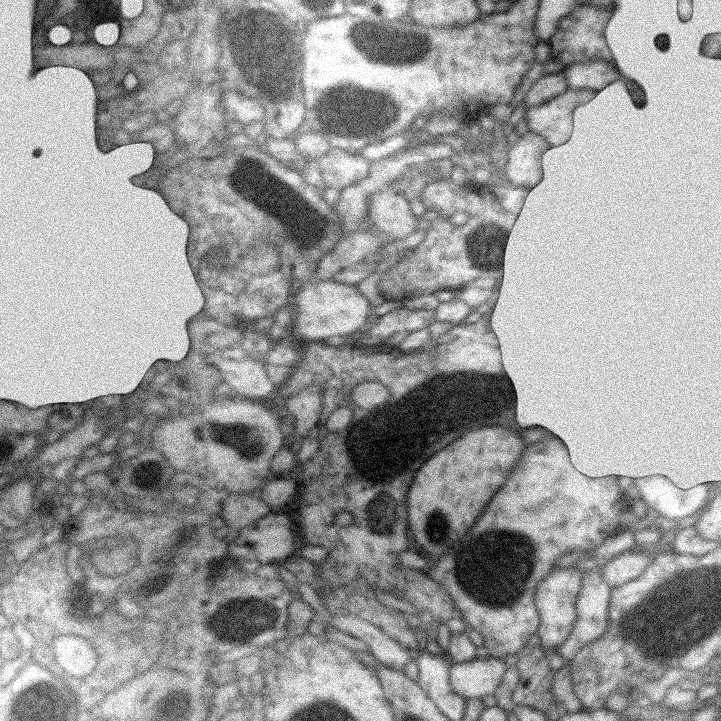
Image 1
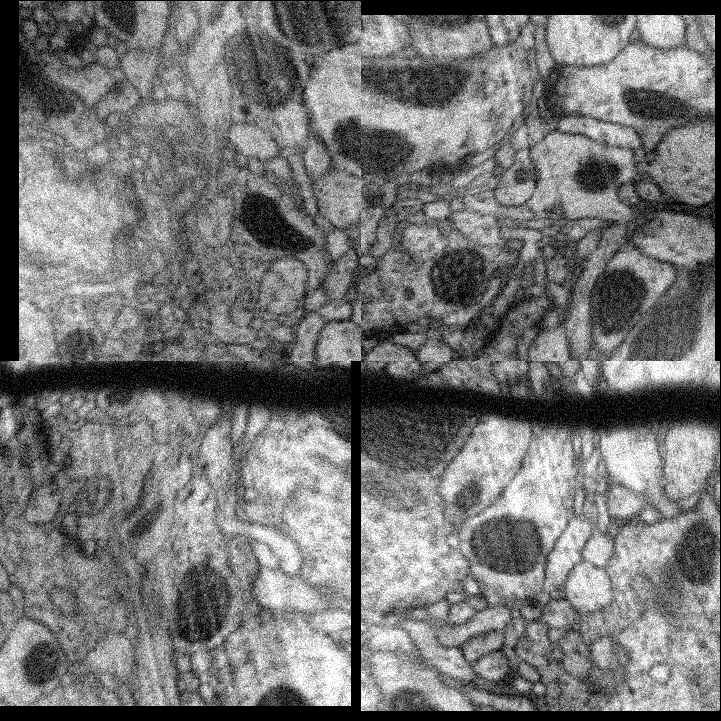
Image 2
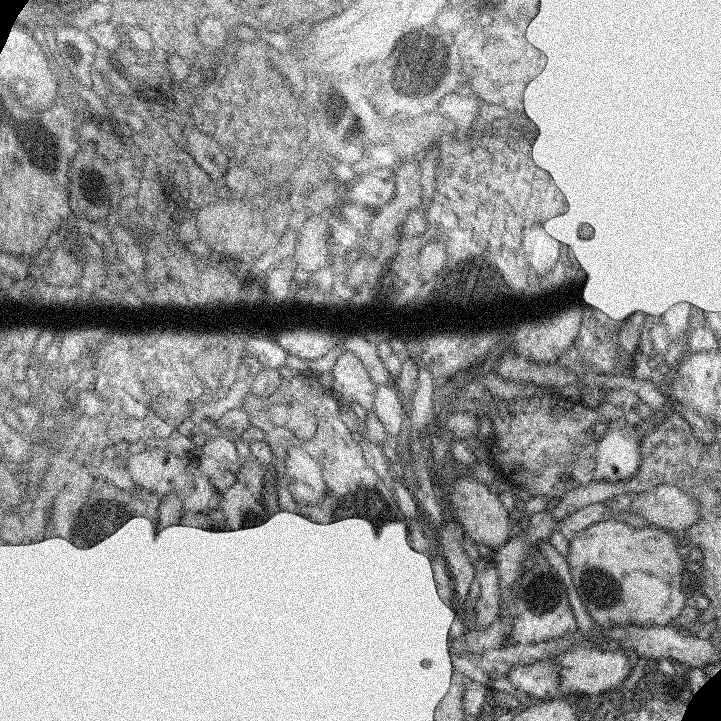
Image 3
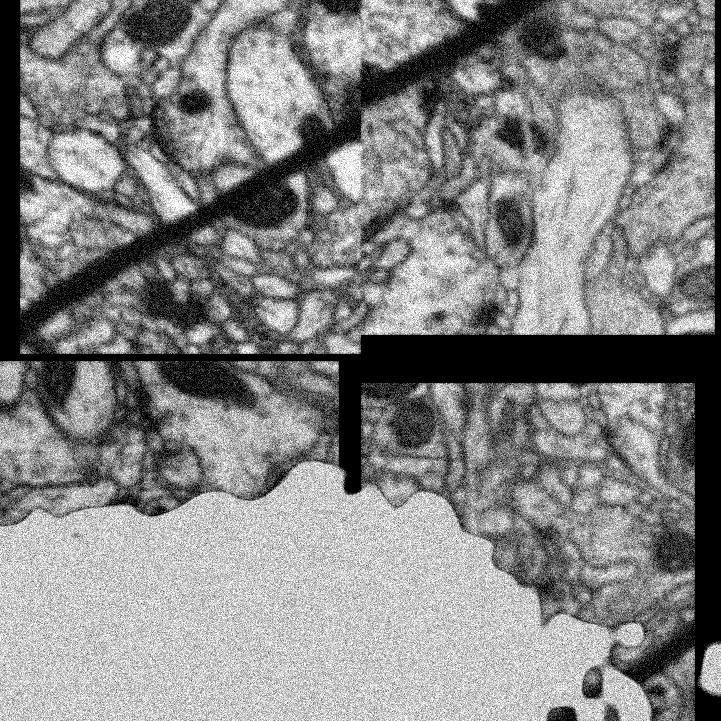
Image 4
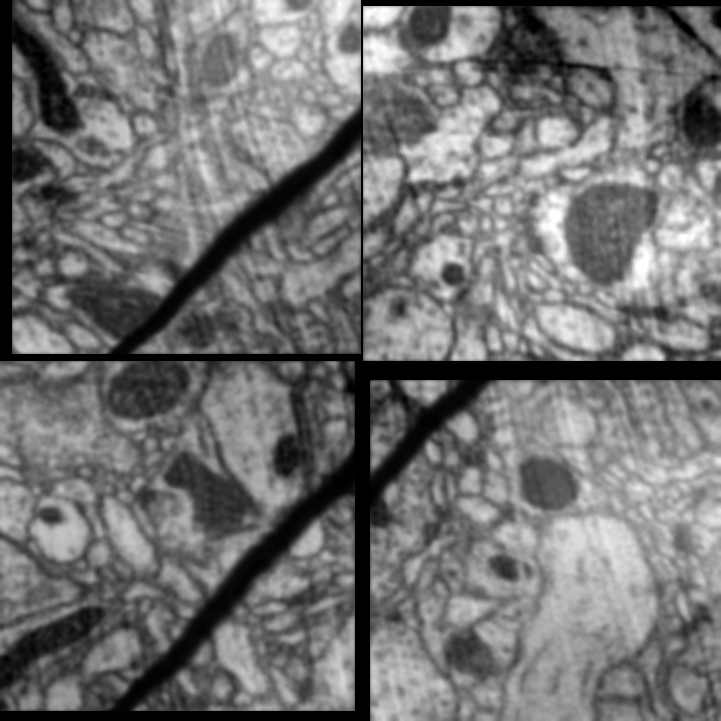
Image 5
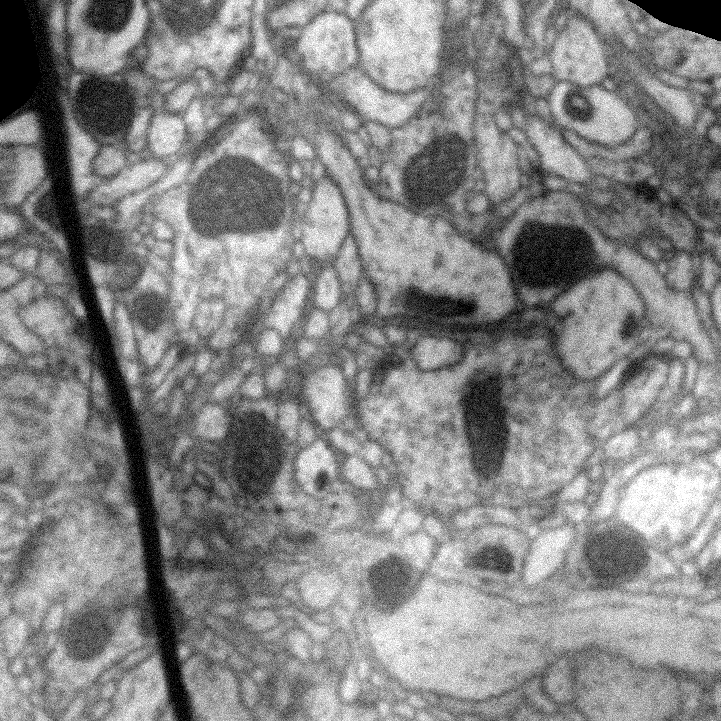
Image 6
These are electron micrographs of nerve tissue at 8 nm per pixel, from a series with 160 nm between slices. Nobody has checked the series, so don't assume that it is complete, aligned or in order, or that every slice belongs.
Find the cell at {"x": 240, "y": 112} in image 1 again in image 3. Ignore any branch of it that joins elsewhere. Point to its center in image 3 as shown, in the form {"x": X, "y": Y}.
{"x": 158, "y": 471}

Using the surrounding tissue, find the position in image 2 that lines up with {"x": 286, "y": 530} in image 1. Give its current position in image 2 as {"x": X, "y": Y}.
{"x": 239, "y": 456}

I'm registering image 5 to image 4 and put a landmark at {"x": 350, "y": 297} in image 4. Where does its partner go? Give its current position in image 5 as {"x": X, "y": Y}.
{"x": 262, "y": 638}

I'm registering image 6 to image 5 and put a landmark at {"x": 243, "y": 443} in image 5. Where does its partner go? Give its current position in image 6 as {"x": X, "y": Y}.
{"x": 473, "y": 264}

